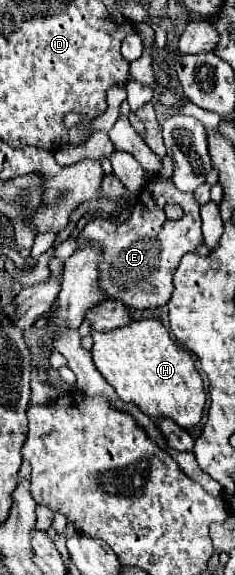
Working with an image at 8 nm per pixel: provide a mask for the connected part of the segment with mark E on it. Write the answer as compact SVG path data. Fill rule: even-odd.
M153 176L145 182L143 190L137 196L137 202L125 222L113 222L113 220L101 220L93 218L87 222L83 232L79 234L79 248L87 244L87 240L99 242L105 246L105 260L101 264L101 290L105 292L107 300L119 300L127 308L157 308L169 302L169 296L173 292L173 272L179 264L179 260L187 252L195 252L197 246L203 244L201 234L201 216L199 216L199 202L189 192L179 192L171 178L163 180L159 176ZM165 204L179 204L183 208L183 216L179 220L167 220L165 218Z

